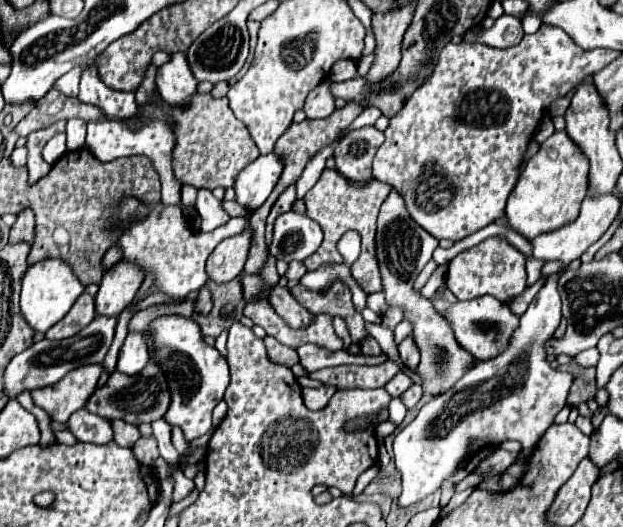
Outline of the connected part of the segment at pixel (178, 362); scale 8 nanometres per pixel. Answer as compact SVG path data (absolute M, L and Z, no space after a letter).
M159 315L149 323L149 333L153 335L153 359L159 363L171 393L171 405L165 413L169 425L183 429L185 439L193 441L207 435L213 429L211 411L223 399L225 387L229 383L229 367L225 357L211 345L205 343L203 331L193 317L183 315Z

